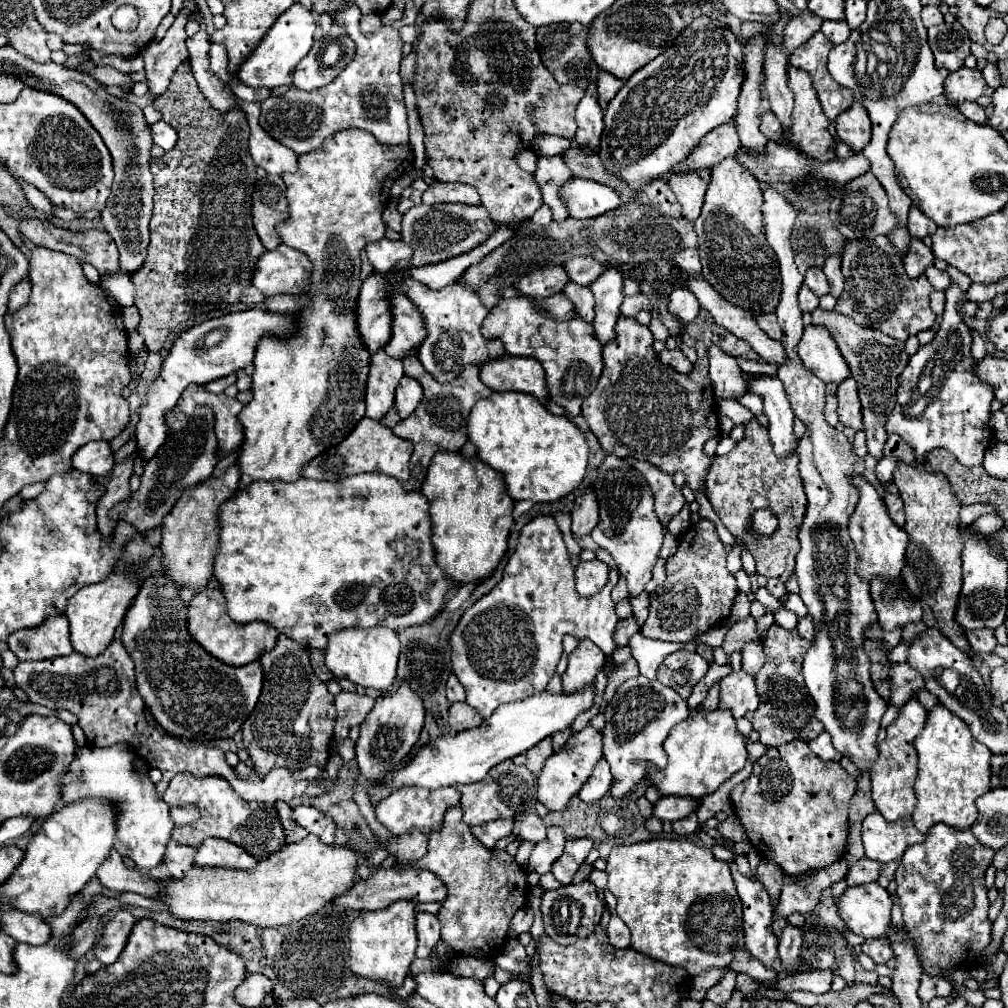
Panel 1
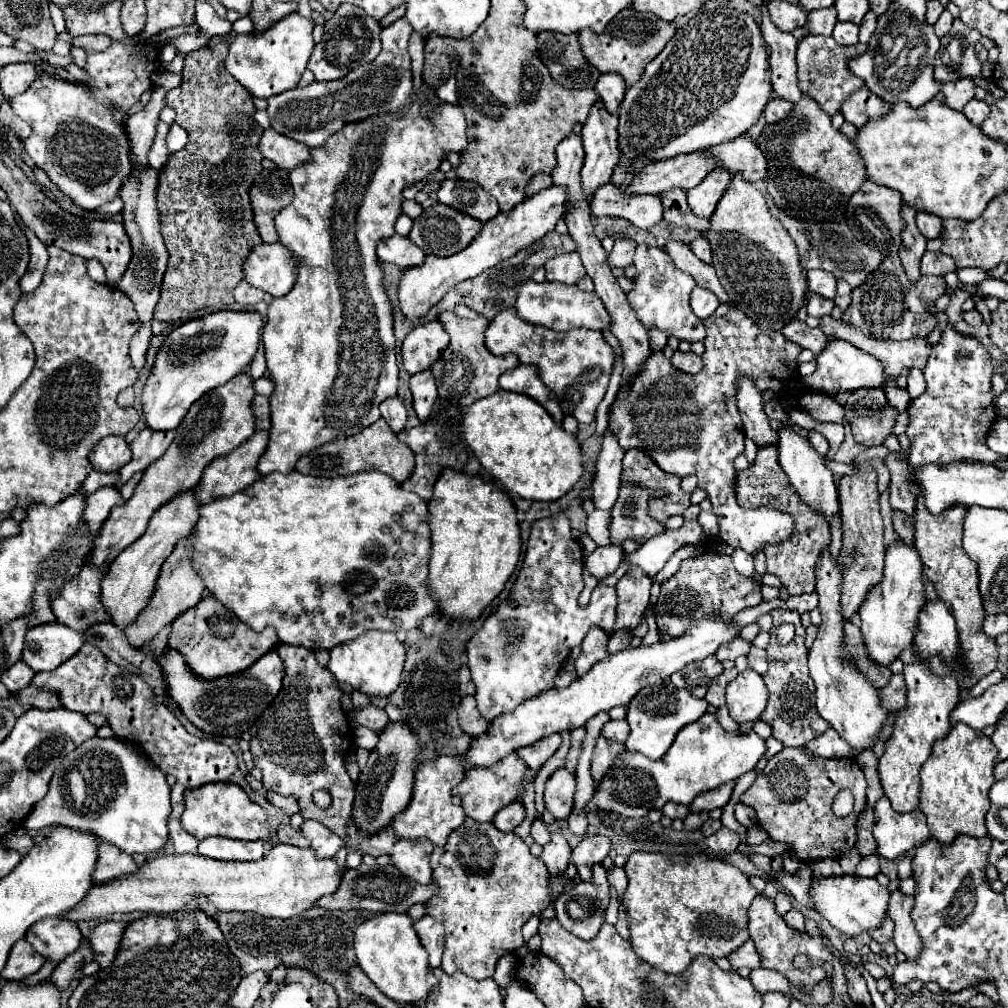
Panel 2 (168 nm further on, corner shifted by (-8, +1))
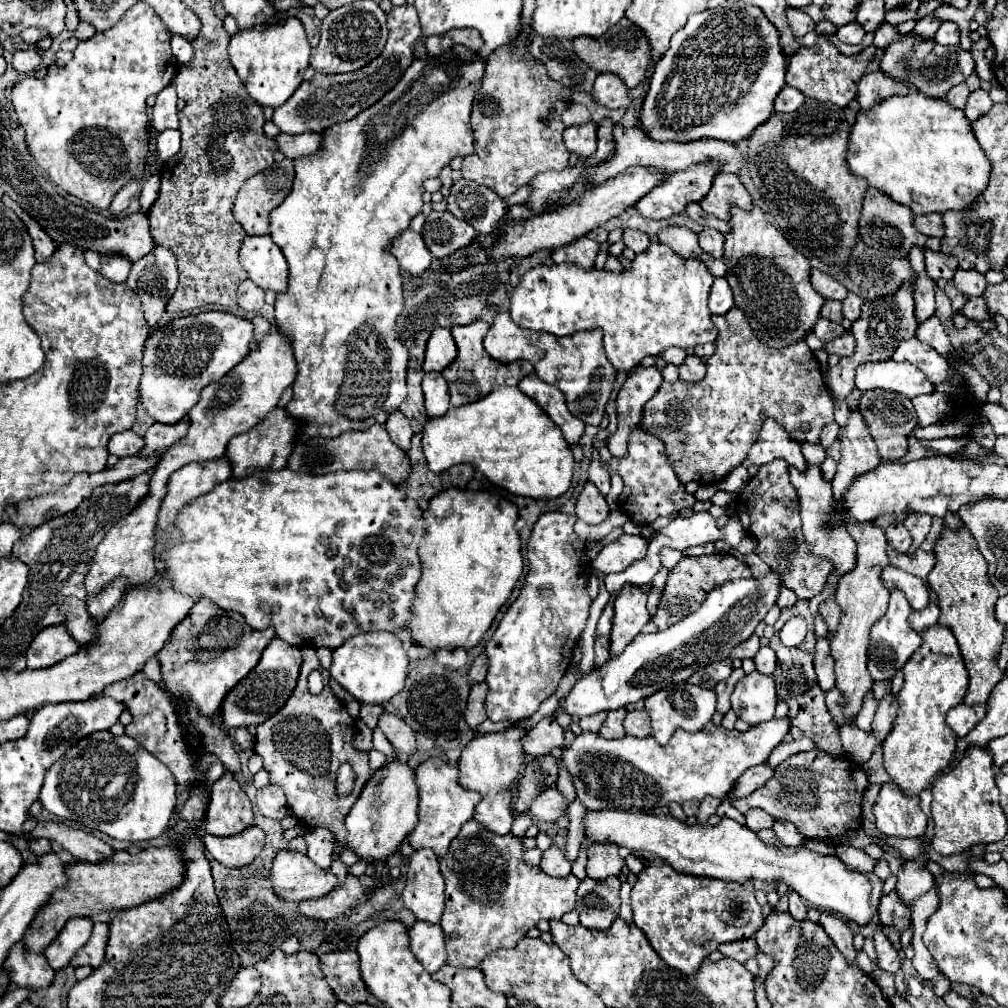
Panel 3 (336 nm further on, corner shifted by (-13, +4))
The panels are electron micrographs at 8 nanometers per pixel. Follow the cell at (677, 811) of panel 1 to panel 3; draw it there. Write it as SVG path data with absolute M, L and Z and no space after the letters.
M760 764L760 766L750 768L748 772L744 772L740 776L740 782L736 782L736 790L732 790L730 800L744 798L744 796L752 794L756 788L764 786L772 776L774 776L774 768L768 766L768 764Z

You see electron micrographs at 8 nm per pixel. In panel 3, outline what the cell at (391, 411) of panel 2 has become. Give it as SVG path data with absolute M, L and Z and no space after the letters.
M400 412L392 414L392 416L388 418L388 422L386 422L386 430L388 430L388 434L390 434L390 440L392 440L396 446L400 446L404 452L410 450L410 440L412 440L414 432L412 432L412 428L410 428L410 420L408 420L404 414L400 414Z

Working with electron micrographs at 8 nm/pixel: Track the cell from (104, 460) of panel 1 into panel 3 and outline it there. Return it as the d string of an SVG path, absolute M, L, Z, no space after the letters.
M132 430L114 434L114 436L110 438L110 442L108 442L108 452L110 452L110 454L116 454L118 458L138 454L142 448L144 448L144 438L138 436L138 434L134 434Z

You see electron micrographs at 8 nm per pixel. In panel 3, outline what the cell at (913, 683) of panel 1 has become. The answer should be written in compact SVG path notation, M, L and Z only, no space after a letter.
M892 694L884 696L878 702L878 708L876 708L876 714L874 714L874 720L872 720L872 730L874 730L874 734L880 742L884 742L888 732L892 730L896 710L898 710L898 702L896 702L896 696L892 696Z

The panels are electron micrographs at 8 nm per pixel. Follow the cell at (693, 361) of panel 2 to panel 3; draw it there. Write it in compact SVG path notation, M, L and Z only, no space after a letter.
M688 356L686 362L680 366L680 380L684 380L686 384L700 382L704 374L706 374L706 364L698 356Z

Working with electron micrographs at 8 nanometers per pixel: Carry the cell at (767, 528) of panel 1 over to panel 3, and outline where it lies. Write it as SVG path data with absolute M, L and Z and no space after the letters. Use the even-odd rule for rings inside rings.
M734 306L728 314L712 315L711 320L720 330L716 338L716 354L708 358L706 366L706 378L694 386L688 386L686 382L674 382L660 388L660 394L656 398L650 398L644 406L644 418L642 426L656 434L666 444L668 462L672 464L678 480L682 484L694 480L698 484L718 484L718 482L702 482L702 480L724 480L738 464L744 462L748 456L750 446L758 440L758 432L762 428L764 418L774 418L796 442L820 442L820 430L826 422L834 420L834 404L826 390L822 370L818 360L814 358L812 350L804 340L784 348L784 350L772 350L766 348L748 326L748 320L744 318L744 312ZM800 422L808 422L810 430L800 432Z

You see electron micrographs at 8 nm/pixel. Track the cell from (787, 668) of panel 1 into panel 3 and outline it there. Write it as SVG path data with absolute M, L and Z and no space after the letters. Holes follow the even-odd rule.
M796 602L792 608L786 608L782 610L778 622L774 624L776 628L776 634L774 638L770 640L770 648L776 652L778 656L778 668L780 672L774 672L774 678L776 678L776 692L778 692L778 698L784 700L788 706L790 706L790 712L788 712L788 718L790 718L790 734L794 738L802 738L802 736L808 736L810 740L814 742L820 742L822 740L822 746L816 746L818 750L834 756L834 758L840 758L844 756L844 748L840 744L840 736L838 736L838 726L836 722L832 720L832 716L828 714L826 710L826 704L824 704L824 692L820 690L818 682L816 682L816 674L814 674L814 668L812 668L812 660L814 660L814 646L816 646L816 634L814 634L814 616L810 614L808 610L808 602ZM792 616L804 616L806 622L808 622L808 636L806 640L796 646L796 648L786 648L780 638L778 638L778 632L780 628L784 626L786 620L790 620Z

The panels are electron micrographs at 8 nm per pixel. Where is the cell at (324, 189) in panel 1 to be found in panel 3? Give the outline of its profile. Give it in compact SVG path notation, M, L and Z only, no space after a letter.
M446 50L440 58L428 58L424 60L414 60L406 72L402 74L400 82L384 94L376 104L372 104L368 110L358 114L356 118L348 122L338 122L336 126L330 126L324 132L324 142L320 150L312 156L296 158L296 178L292 184L292 192L288 198L270 214L270 236L272 240L280 246L282 254L286 256L288 262L288 290L284 294L278 294L276 298L276 322L280 330L292 338L292 348L298 364L298 376L292 384L294 388L294 398L286 406L292 416L298 418L302 436L300 440L306 440L310 436L322 436L322 438L334 438L346 430L364 430L374 424L386 424L388 416L398 410L398 406L406 398L406 364L408 364L408 350L404 344L396 338L396 318L404 308L402 300L402 276L398 268L398 260L392 256L392 240L410 224L410 220L422 212L422 182L426 178L436 178L444 166L450 164L452 158L456 156L468 156L474 152L474 138L470 130L470 110L472 110L472 100L476 90L480 88L482 76L484 76L484 66L486 62L480 58L480 54L474 54L470 62L458 58L452 50Z

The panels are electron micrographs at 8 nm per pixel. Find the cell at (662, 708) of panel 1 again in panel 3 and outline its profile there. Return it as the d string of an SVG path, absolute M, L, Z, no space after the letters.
M678 682L676 686L668 686L652 696L648 696L646 710L652 718L652 736L660 744L666 744L676 728L682 728L686 732L702 730L712 720L712 714L716 712L716 694L714 694L714 690L700 688L690 682Z

